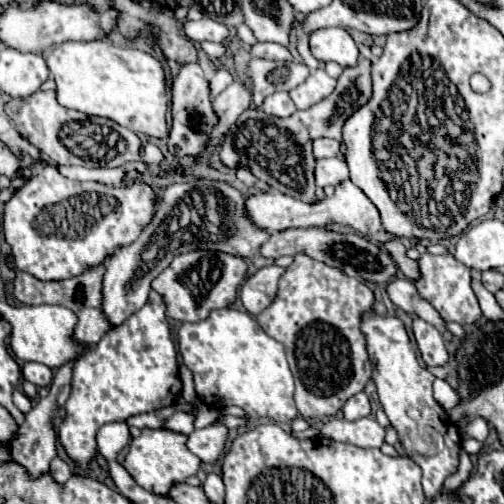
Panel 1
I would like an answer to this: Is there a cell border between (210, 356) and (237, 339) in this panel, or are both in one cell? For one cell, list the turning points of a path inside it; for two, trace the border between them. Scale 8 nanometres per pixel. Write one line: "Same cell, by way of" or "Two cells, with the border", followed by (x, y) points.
Same cell, by way of (223, 349)

